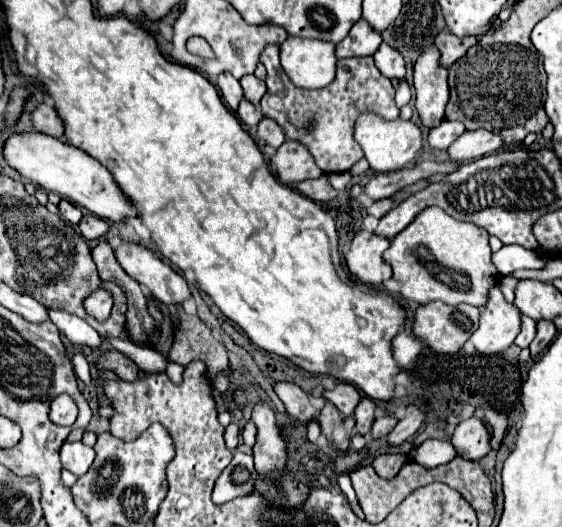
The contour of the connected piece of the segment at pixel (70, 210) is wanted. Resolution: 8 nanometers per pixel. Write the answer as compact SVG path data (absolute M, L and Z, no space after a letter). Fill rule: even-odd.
M62 200L62 202L58 204L58 208L60 208L60 216L62 216L62 220L66 220L70 226L76 226L76 224L80 222L80 218L82 218L82 210L80 210L78 206L74 206L72 202Z

